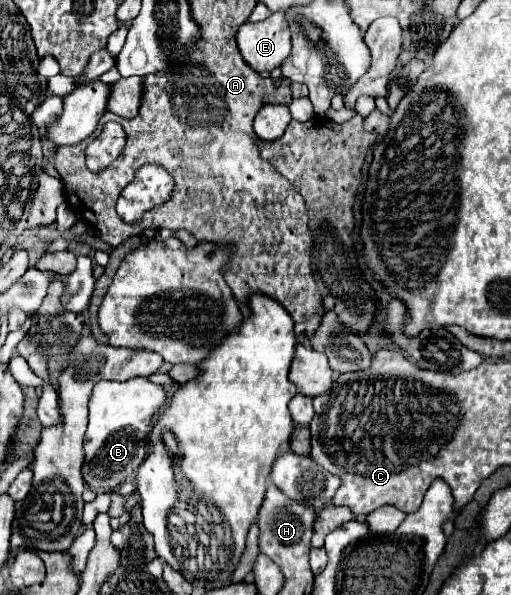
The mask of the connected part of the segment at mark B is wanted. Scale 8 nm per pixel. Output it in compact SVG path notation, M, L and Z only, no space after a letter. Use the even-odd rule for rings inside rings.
M144 377L128 381L98 381L88 401L88 429L84 435L82 479L94 493L108 493L122 485L146 459L150 423L166 405L166 393L160 385Z

